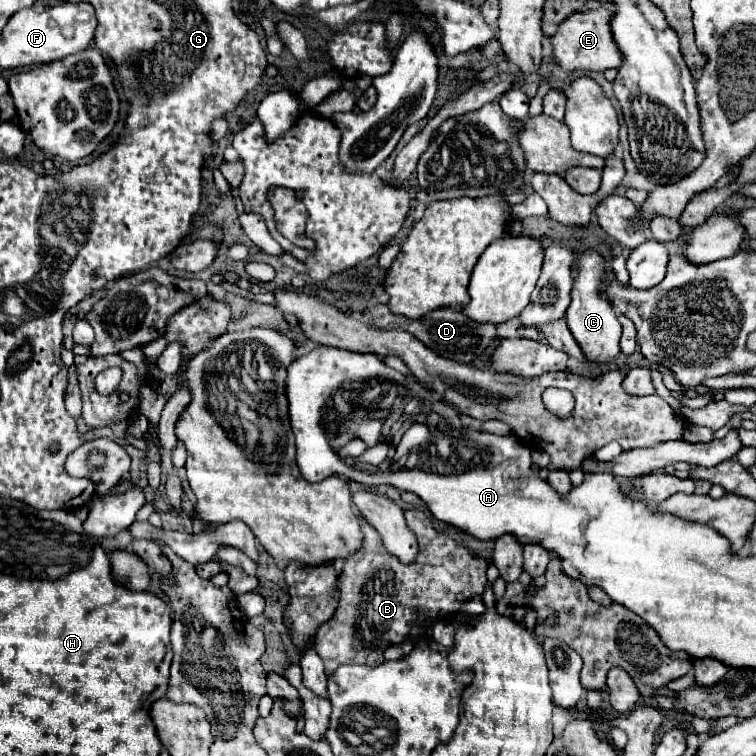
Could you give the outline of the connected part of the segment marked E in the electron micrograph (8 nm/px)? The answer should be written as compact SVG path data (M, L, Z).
M598 8L590 12L576 12L570 18L566 18L558 32L550 38L554 46L556 62L564 70L582 70L582 72L604 72L610 68L618 68L622 64L622 52L618 50L612 30L610 30L610 18L614 16L612 8Z

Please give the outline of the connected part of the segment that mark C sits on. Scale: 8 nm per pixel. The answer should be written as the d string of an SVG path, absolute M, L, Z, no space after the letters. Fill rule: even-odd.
M584 252L578 256L578 268L576 268L576 278L574 278L574 290L572 290L572 304L566 310L566 320L568 328L582 348L586 360L596 362L598 366L606 366L616 360L620 352L620 332L622 326L614 314L612 304L600 296L600 286L604 284L604 258L596 252Z

